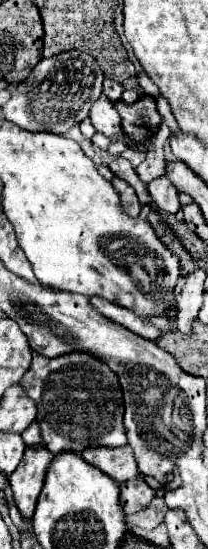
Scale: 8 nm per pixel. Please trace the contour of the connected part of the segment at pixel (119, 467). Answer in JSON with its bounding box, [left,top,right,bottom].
[82,445,140,483]

